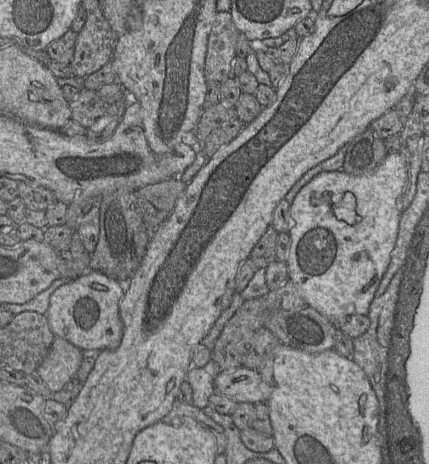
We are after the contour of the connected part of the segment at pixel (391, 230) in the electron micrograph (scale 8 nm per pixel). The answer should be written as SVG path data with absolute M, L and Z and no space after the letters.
M393 152L388 153L370 174L353 176L342 170L322 172L300 189L290 205L291 244L286 264L289 280L306 306L315 309L332 323L349 315L368 314L395 246L402 214L397 208L397 199L406 183L404 157L400 152Z

